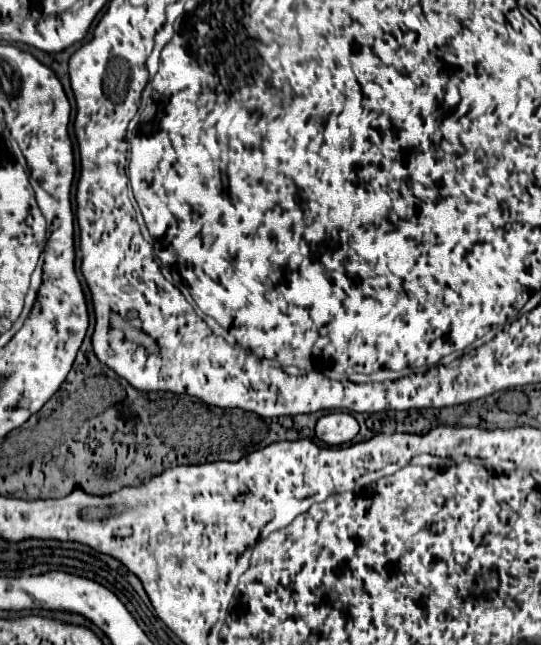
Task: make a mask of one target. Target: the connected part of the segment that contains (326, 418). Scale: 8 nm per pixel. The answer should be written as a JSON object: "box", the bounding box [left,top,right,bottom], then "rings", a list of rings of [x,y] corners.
{"box":[315,411,359,445],"rings":[[[341,411],[323,415],[315,427],[315,435],[327,445],[349,443],[355,439],[357,433],[359,433],[357,419],[349,413],[341,413]]]}

